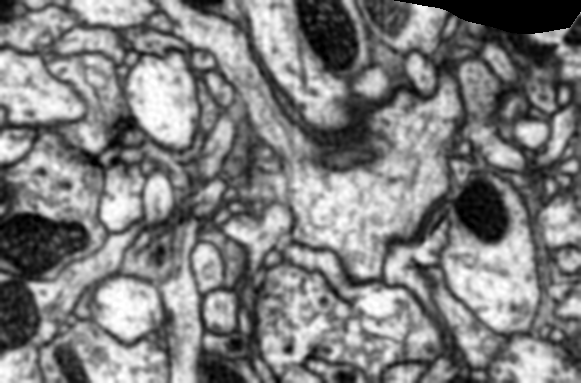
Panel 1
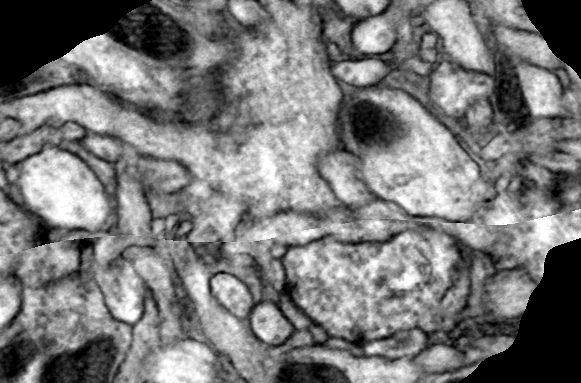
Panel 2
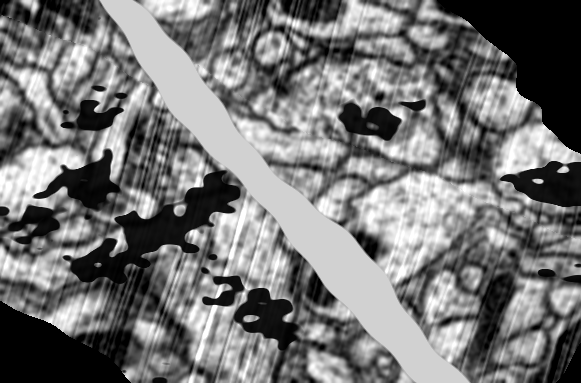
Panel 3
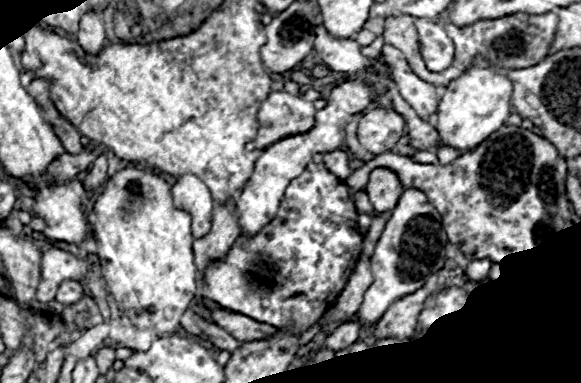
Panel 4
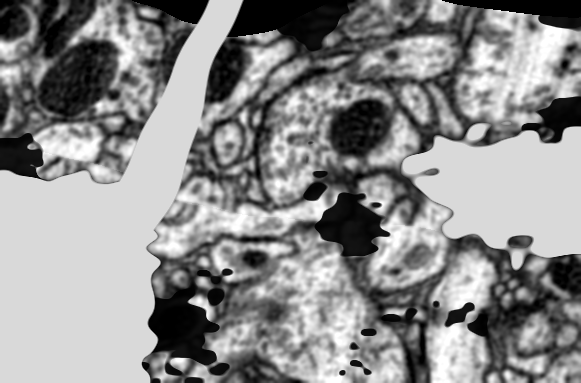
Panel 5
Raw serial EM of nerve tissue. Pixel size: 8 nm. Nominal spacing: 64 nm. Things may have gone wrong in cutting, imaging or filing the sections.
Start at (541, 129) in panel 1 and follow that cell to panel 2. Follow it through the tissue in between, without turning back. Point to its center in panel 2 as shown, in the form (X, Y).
(373, 35)

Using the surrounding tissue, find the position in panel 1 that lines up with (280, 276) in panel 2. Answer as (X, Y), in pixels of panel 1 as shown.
(257, 280)

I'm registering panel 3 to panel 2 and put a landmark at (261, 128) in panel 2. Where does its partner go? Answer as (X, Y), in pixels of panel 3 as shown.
(228, 261)

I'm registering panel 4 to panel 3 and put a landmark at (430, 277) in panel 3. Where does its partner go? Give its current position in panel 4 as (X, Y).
(87, 258)

